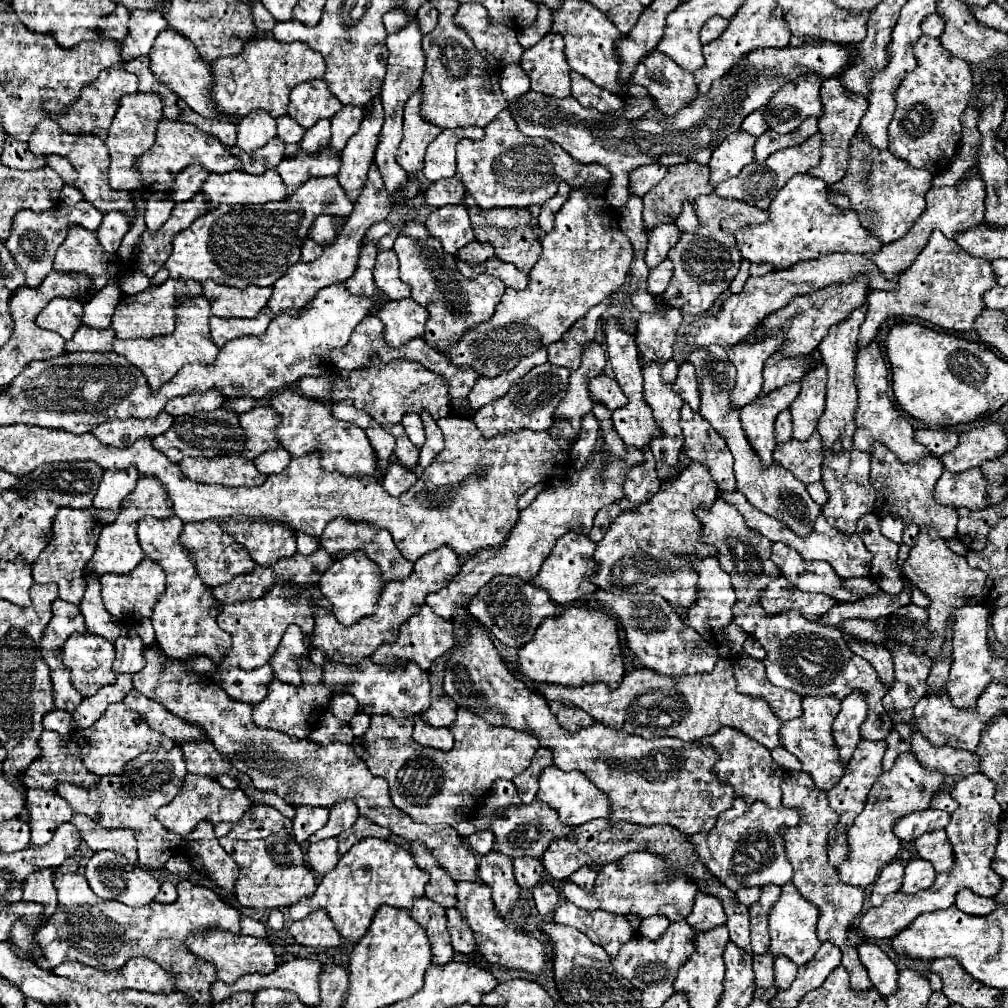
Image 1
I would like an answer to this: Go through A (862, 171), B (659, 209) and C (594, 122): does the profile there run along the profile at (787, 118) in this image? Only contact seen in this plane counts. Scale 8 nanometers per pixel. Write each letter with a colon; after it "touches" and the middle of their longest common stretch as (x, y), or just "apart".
A: apart
B: apart
C: touches (792, 81)

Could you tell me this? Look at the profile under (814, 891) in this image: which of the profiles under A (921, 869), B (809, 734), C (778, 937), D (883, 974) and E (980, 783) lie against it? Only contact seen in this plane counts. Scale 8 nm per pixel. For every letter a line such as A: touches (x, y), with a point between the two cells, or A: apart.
A: apart
B: touches (813, 781)
C: touches (812, 903)
D: touches (865, 968)
E: touches (847, 933)

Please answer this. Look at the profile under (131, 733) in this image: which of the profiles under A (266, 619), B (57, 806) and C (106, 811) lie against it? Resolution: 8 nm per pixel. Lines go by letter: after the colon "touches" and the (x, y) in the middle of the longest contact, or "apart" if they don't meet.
A: apart
B: apart
C: touches (136, 758)

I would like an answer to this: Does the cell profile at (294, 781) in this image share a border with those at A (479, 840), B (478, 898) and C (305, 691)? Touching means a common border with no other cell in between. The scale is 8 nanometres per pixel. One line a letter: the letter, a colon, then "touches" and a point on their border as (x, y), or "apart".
A: touches (471, 847)
B: touches (467, 881)
C: touches (273, 729)

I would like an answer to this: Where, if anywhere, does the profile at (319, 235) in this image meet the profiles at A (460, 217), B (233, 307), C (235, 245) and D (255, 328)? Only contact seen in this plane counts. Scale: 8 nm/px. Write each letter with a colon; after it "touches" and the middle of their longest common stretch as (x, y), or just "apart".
A: apart
B: apart
C: touches (316, 218)
D: apart

